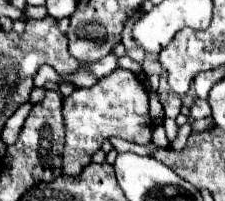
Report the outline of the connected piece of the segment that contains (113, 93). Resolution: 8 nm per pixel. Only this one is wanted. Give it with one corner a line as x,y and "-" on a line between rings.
117,67
107,77
99,79
93,87
75,89
63,101
65,117
65,147
63,147
63,173
79,175
89,165
91,155
109,137
121,137
125,141
147,145
151,143
153,119
149,115
149,93
139,77
127,69

